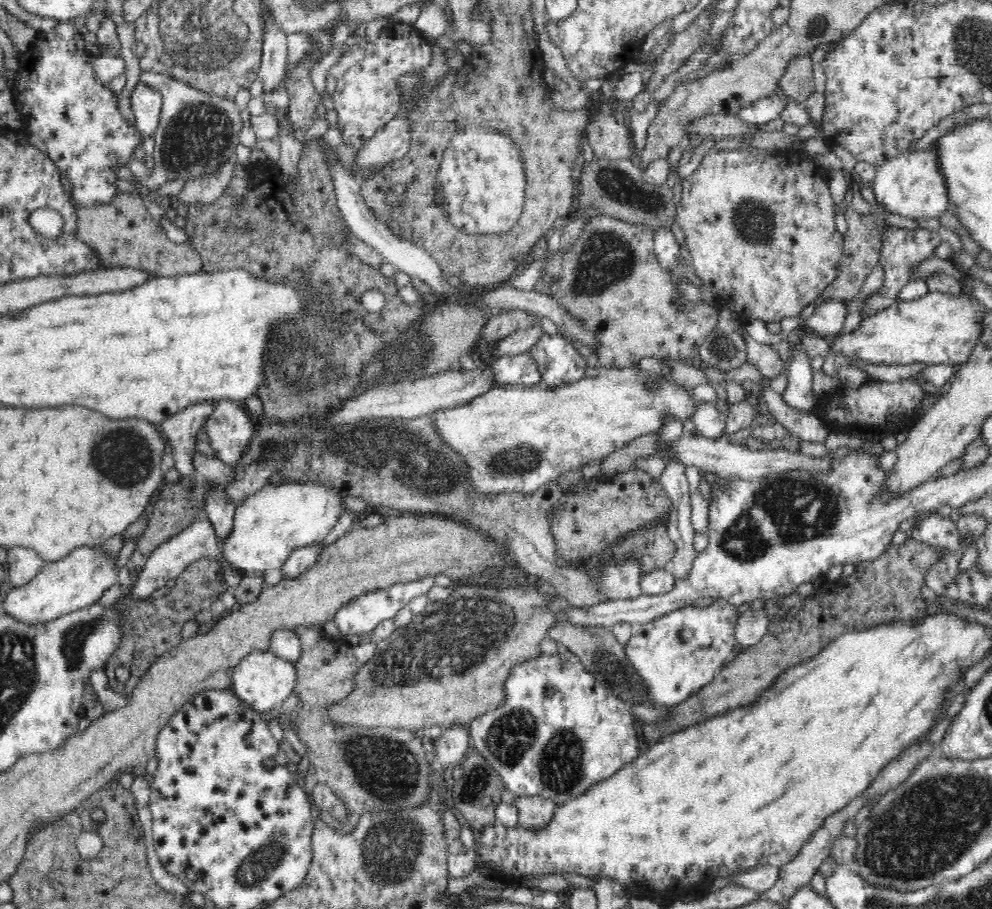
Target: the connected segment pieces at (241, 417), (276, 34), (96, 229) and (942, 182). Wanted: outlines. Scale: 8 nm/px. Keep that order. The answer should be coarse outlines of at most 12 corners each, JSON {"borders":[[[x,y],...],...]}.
{"borders":[[[219,400],[203,424],[213,456],[239,467],[256,426]],[[270,5],[259,8],[264,90],[280,86],[287,34]],[[136,192],[76,208],[78,237],[105,268],[200,273]],[[941,146],[879,166],[876,200],[912,221],[939,218],[948,183]]]}

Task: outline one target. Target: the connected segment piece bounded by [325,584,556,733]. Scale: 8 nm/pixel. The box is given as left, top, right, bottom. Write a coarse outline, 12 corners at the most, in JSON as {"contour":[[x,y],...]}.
{"contour":[[461,586],[375,643],[335,726],[468,728],[554,616]]}

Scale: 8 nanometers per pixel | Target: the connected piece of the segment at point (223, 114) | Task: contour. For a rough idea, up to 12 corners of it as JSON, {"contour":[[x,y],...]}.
{"contour":[[141,71],[162,96],[156,191],[236,160],[234,100]]}

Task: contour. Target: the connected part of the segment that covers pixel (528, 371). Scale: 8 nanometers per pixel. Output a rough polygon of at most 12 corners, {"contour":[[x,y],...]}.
{"contour":[[532,353],[502,355],[489,363],[495,386],[542,381]]}

